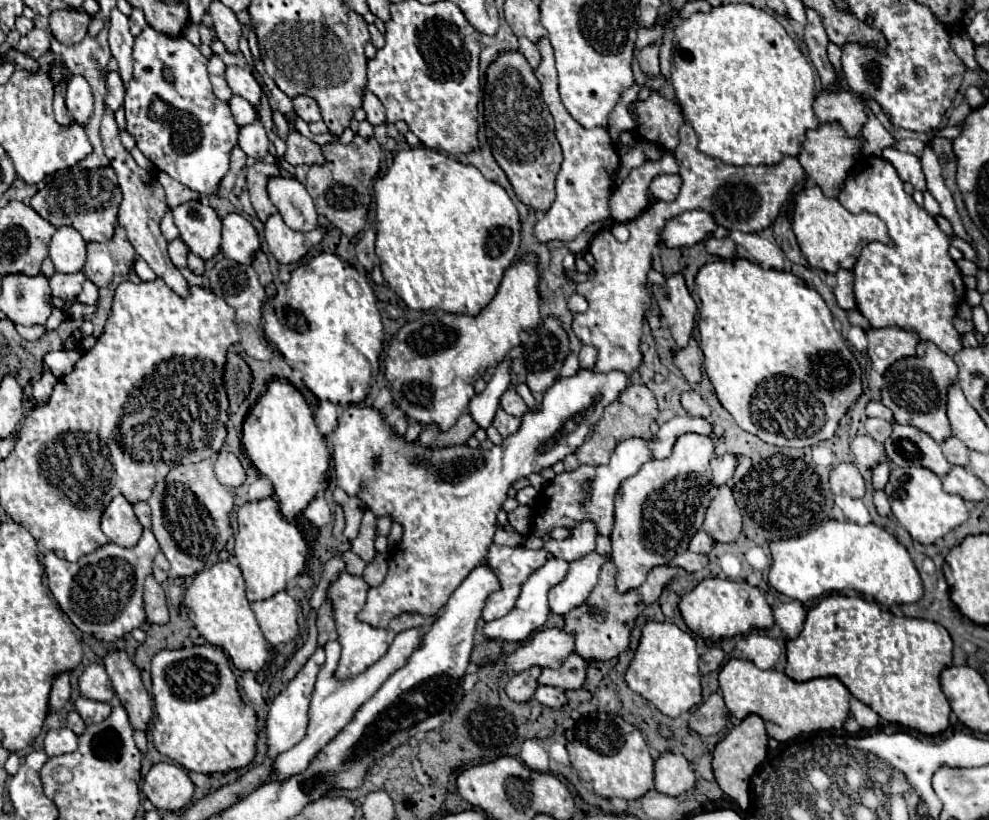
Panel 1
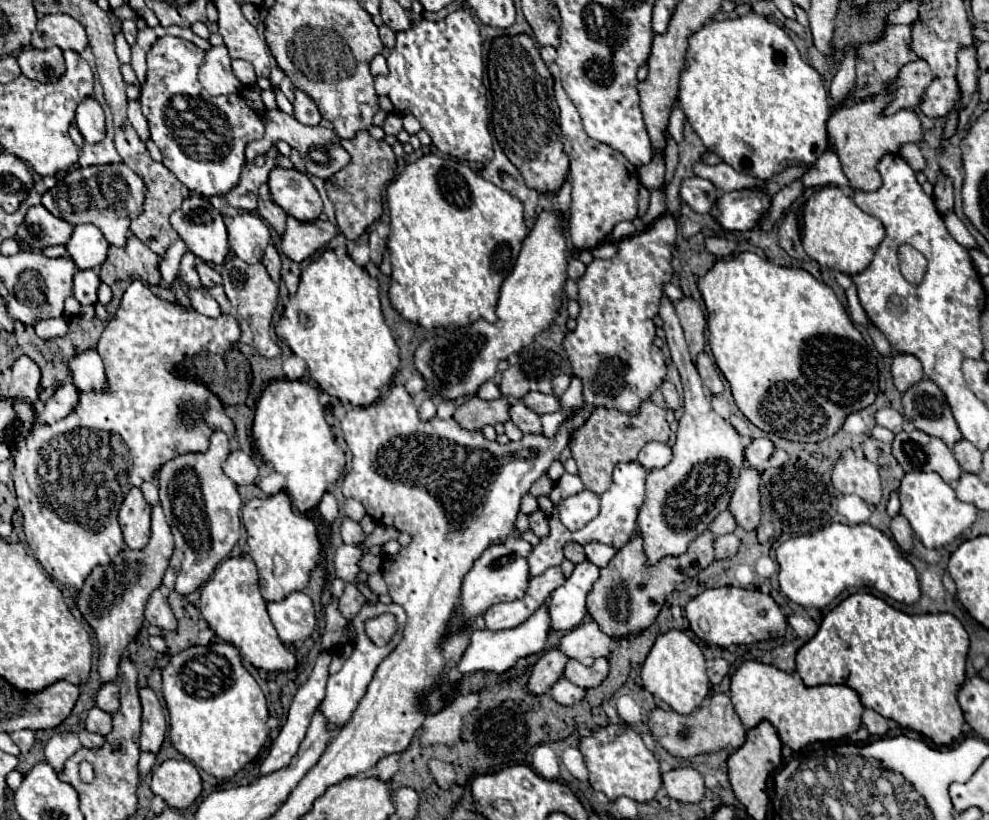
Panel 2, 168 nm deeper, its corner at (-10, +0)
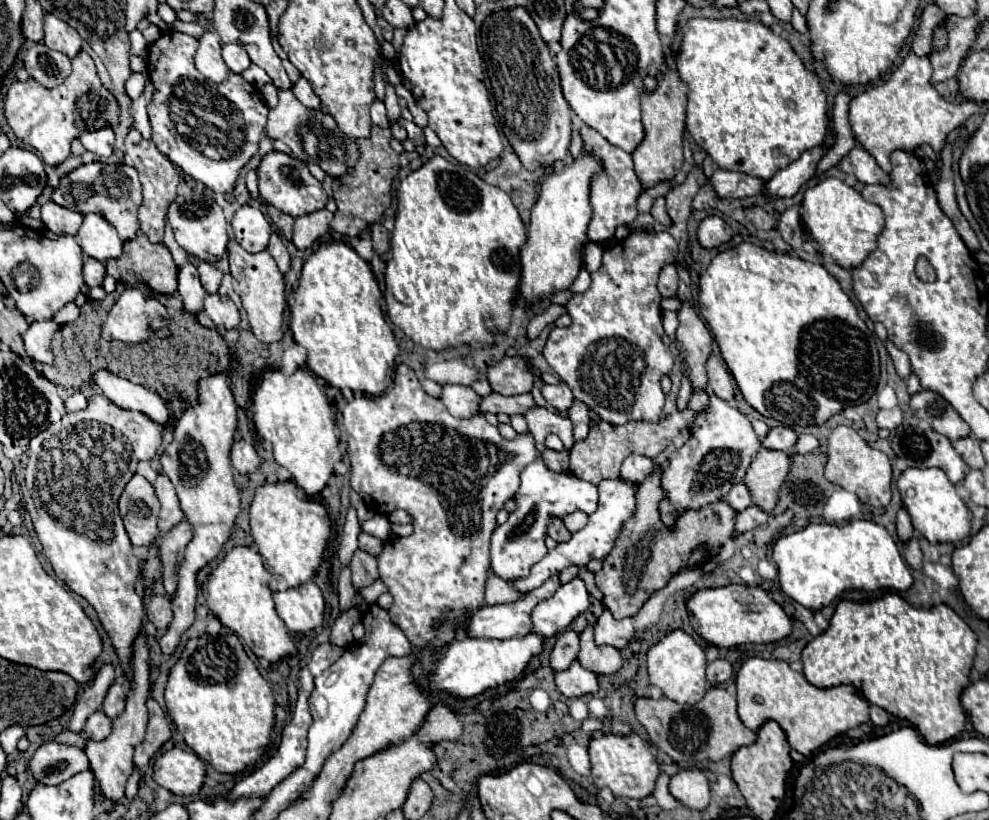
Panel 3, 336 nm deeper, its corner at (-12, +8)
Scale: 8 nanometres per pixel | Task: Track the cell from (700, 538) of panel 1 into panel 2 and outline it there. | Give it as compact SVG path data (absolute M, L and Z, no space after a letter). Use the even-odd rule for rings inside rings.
M721 511L715 521L711 523L711 531L715 535L725 535L725 533L733 533L737 529L737 523L735 523L735 517L731 515L731 511Z

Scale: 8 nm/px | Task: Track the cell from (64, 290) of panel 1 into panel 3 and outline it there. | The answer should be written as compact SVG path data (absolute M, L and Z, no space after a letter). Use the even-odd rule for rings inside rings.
M85 259L83 261L83 281L87 287L95 287L101 285L105 277L105 263L97 261L97 259Z

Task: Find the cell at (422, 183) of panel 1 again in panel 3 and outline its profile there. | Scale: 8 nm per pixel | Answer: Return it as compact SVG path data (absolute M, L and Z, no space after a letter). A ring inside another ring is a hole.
M433 157L427 163L423 163L417 171L409 173L405 179L399 181L397 185L397 217L395 217L395 231L391 235L391 261L387 263L385 271L385 305L391 321L401 327L415 343L427 347L427 349L445 349L451 345L461 345L461 343L471 343L477 341L481 345L491 345L493 337L499 333L505 333L509 323L511 323L511 311L513 311L513 299L517 295L517 285L519 285L519 275L521 275L521 263L519 263L519 247L525 243L525 225L519 217L517 207L509 199L505 191L501 191L495 185L485 183L481 177L471 173L465 165L461 163L451 163L443 157Z

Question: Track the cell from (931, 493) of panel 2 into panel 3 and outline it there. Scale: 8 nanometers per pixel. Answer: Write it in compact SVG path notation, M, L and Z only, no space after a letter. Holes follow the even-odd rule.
M907 469L897 479L897 487L911 515L913 527L929 543L959 543L969 535L971 513L941 469Z

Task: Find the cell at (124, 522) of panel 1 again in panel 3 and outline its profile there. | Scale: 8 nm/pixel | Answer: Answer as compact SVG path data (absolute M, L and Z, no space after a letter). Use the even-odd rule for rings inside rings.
M135 473L127 483L119 499L119 513L133 545L151 545L157 539L159 501L145 477Z

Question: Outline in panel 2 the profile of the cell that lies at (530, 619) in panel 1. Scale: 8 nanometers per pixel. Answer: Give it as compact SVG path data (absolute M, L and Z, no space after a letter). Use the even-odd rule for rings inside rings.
M547 603L537 609L525 623L521 623L519 627L515 629L505 629L505 631L487 631L487 629L475 629L473 635L471 635L471 643L469 647L465 649L457 669L461 675L471 675L471 673L477 673L477 671L483 671L483 673L495 673L495 675L501 675L505 673L507 669L515 667L515 663L521 659L521 657L527 657L527 655L533 655L533 653L539 653L543 651L545 647L545 641L547 641L547 633L549 633L549 613L547 613Z

